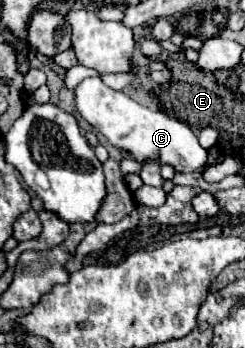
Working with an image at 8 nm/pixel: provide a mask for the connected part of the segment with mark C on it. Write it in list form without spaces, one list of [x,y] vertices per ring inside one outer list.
[[[87,77],[75,89],[79,113],[99,129],[111,145],[133,155],[135,161],[157,161],[159,165],[171,165],[177,173],[203,173],[207,169],[207,149],[197,141],[191,127],[163,111],[153,111],[139,105],[123,91],[113,91],[99,77]]]

